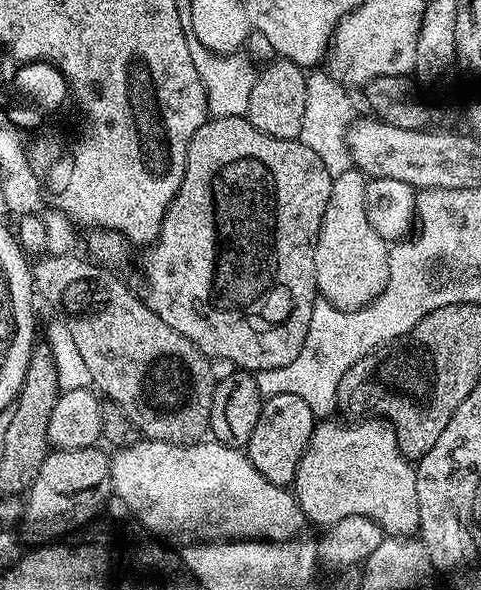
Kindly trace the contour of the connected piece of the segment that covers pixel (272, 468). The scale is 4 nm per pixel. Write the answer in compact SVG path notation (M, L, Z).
M297 394L268 396L264 399L263 409L257 418L257 426L253 426L253 434L245 446L247 456L265 479L280 486L290 485L301 462L301 454L315 433L316 423L317 417Z

